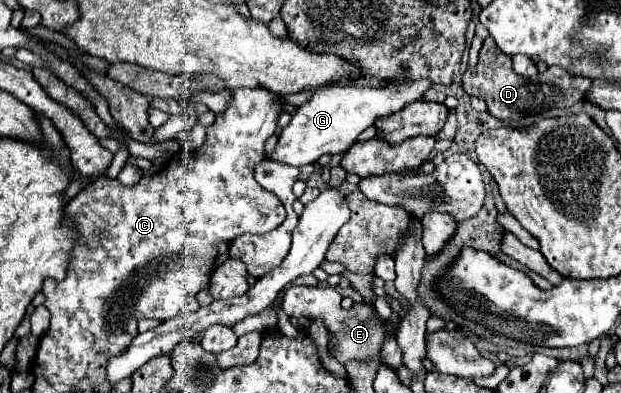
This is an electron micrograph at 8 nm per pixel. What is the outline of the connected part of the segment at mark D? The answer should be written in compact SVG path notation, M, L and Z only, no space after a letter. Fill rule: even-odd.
M488 36L480 48L478 64L468 66L462 76L462 86L470 96L480 96L488 104L488 112L504 122L514 122L530 114L540 114L548 108L570 108L582 100L584 92L590 88L590 78L580 78L560 70L560 66L548 66L546 72L532 78L524 78L512 70L512 56L506 56L498 50L496 42Z

